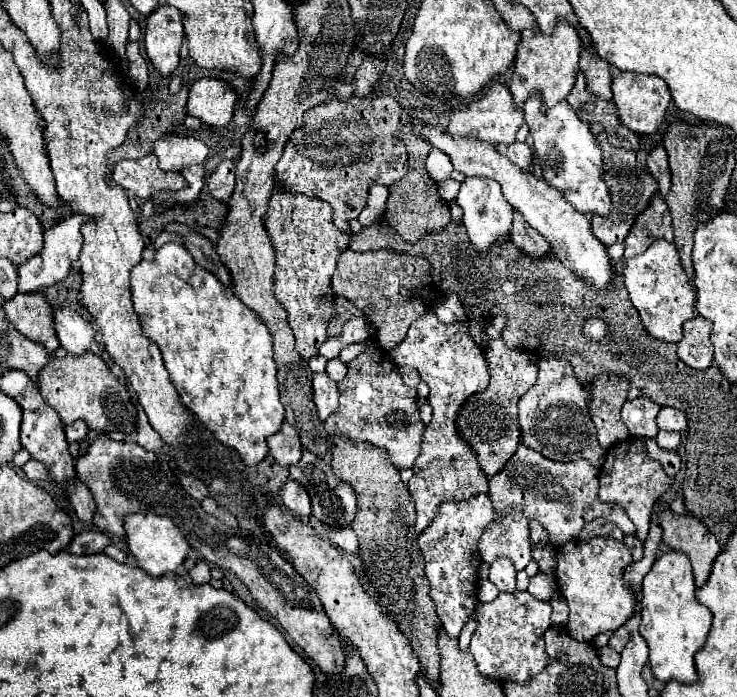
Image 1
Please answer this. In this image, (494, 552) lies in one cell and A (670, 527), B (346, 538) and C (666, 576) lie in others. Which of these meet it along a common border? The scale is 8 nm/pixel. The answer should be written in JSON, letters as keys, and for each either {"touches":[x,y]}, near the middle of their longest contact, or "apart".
{"A":"apart","B":"apart","C":"apart"}

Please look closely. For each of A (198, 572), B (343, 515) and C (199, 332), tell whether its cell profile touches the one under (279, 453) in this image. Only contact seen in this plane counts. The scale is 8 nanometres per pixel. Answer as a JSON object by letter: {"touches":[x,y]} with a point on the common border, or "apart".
{"A":"apart","B":{"touches":[298,460]},"C":{"touches":[272,434]}}

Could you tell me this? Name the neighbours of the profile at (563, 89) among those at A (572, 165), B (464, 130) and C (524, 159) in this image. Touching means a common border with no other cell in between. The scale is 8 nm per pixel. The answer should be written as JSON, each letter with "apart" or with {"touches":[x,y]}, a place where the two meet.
{"A":{"touches":[540,102]},"B":{"touches":[512,97]},"C":"apart"}

